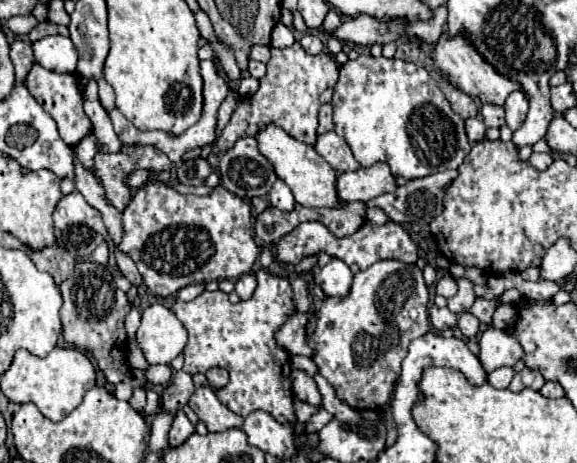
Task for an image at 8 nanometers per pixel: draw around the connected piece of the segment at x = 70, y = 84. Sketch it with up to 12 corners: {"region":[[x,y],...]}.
{"region":[[36,63],[26,77],[32,97],[76,147],[92,133],[74,73]]}

